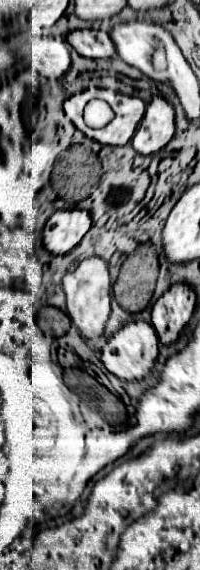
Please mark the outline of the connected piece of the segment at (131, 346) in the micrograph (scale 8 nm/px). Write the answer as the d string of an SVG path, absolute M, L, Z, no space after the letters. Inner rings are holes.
M131 321L107 339L101 363L111 375L123 381L139 381L151 373L157 349L159 343L151 323Z

